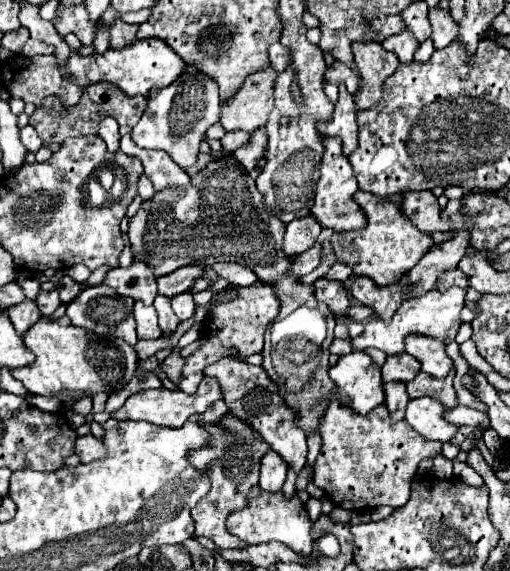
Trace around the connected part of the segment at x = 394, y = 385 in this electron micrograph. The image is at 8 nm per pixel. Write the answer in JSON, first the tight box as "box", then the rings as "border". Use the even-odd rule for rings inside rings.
{"box":[385,382,409,422],"border":[[[385,382],[385,406],[395,422],[405,418],[405,408],[409,402],[409,396],[405,392],[405,382]]]}

